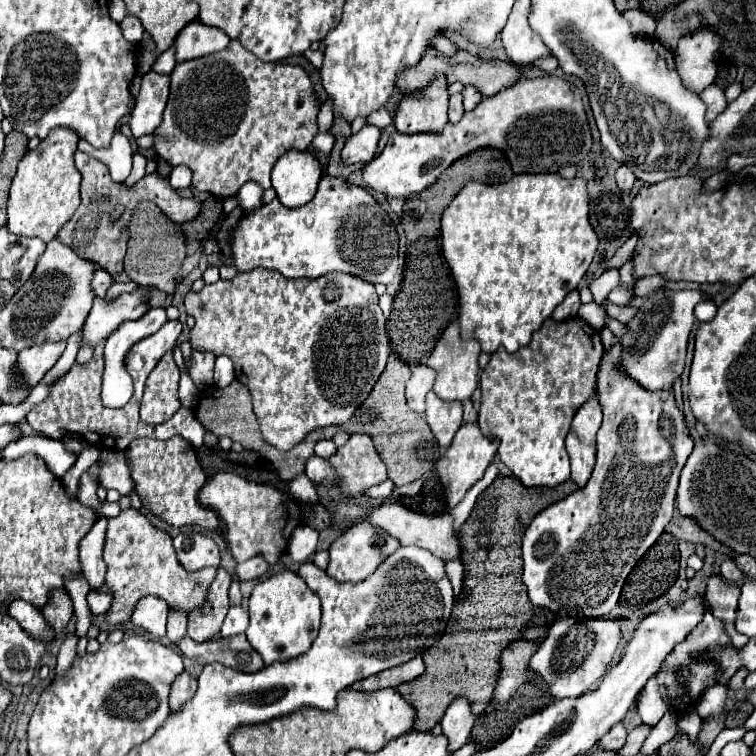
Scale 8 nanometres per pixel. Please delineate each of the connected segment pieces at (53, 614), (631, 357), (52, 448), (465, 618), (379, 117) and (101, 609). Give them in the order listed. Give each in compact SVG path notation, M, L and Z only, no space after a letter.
M55 589L55 593L51 593L51 597L47 599L47 605L43 605L41 613L47 625L53 629L55 637L61 635L73 615L73 601L69 593L65 589Z
M659 289L653 293L653 297L649 295L643 301L643 305L639 307L637 317L627 325L633 333L613 339L613 341L623 343L623 347L627 347L627 351L629 351L629 353L623 353L623 359L621 359L625 373L629 373L645 389L671 387L673 379L681 375L683 365L685 365L687 341L689 341L691 327L695 323L693 309L703 299L707 299L707 295L699 293L699 291Z
M31 435L31 437L21 437L19 441L9 443L3 451L1 451L1 459L3 461L15 461L19 457L23 457L25 453L35 453L37 457L41 457L47 465L47 469L55 475L61 477L73 463L75 463L75 455L69 453L61 441L51 439L51 437L43 437L43 435Z
M499 475L477 499L465 525L459 529L463 545L465 583L459 595L461 603L455 603L447 631L439 641L423 651L427 665L425 673L417 679L401 685L401 695L417 709L415 729L431 731L443 717L445 709L455 697L467 697L473 715L481 715L495 691L499 679L499 657L503 649L517 641L543 641L551 619L543 609L531 605L527 587L521 583L523 557L521 539L529 521L547 505L567 497L577 489L575 481L565 481L557 487L525 487L517 477Z
M381 108L373 112L366 121L382 129L393 123L393 116L385 108Z
M90 591L87 596L87 603L93 615L106 613L111 607L113 597L109 593Z

